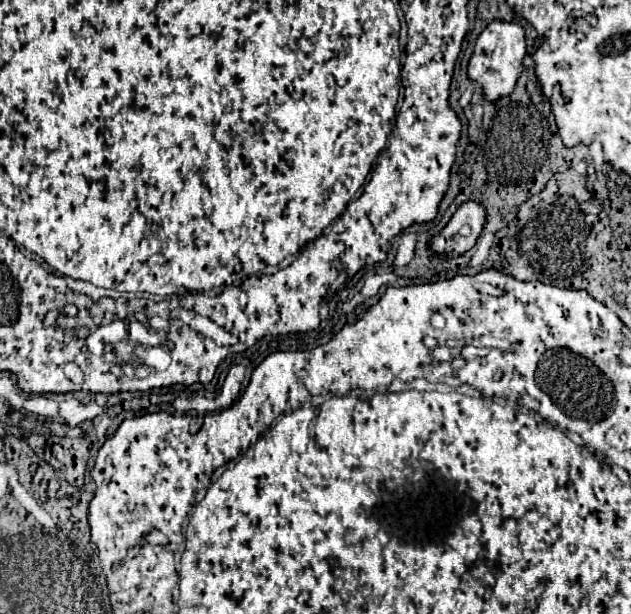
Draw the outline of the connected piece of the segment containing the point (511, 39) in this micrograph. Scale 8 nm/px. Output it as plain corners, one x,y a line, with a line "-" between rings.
491,21
483,33
479,35
477,43
475,43
475,51
469,59
469,79
481,85
483,91
483,99
485,101
499,101
501,97
507,97
513,93
515,83
519,79
519,69
521,69
521,61
525,55
525,33
521,25
515,23
507,23
507,21

